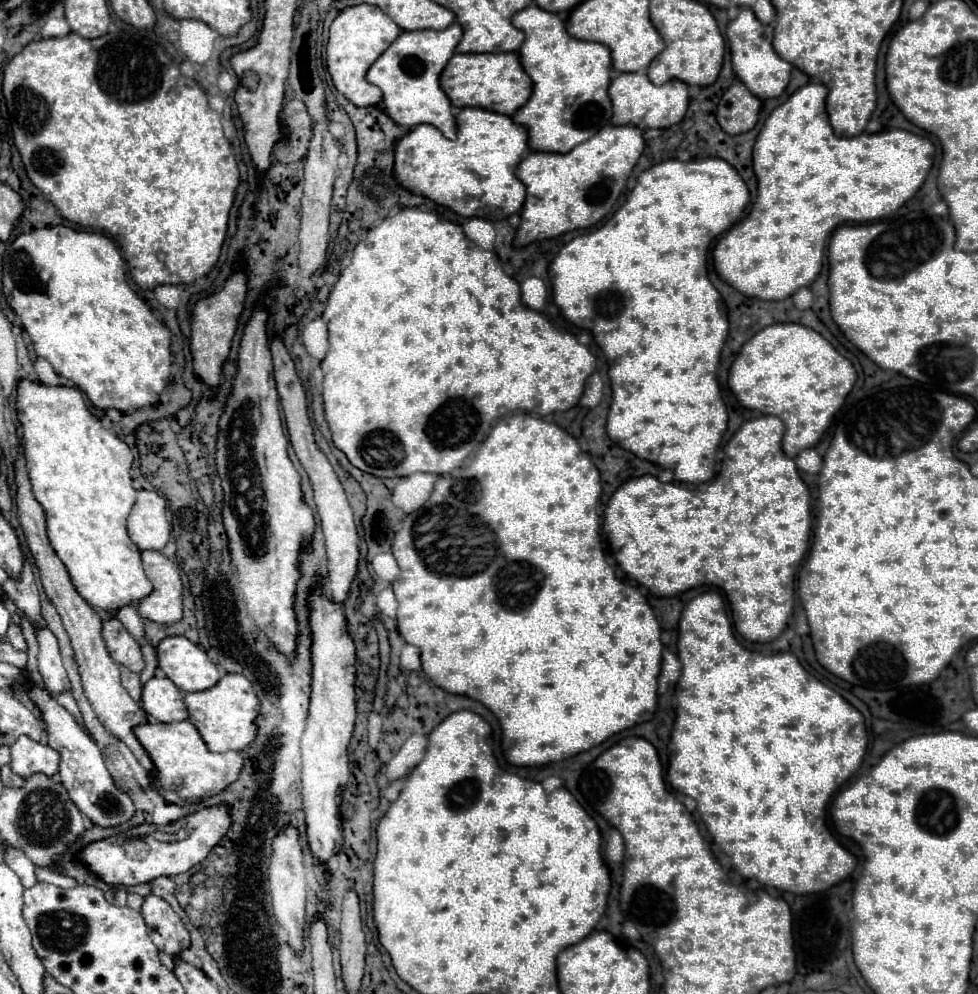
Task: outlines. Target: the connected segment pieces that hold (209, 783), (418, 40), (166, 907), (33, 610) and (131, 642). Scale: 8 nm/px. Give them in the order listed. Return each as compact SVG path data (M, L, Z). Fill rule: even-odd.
M148 722L134 728L136 738L150 754L156 764L156 774L152 776L152 786L172 804L186 804L200 798L210 798L220 794L232 782L238 780L238 774L244 766L244 758L240 752L210 752L204 744L200 732L192 722Z
M454 22L446 30L402 32L396 42L370 66L366 78L370 84L382 90L384 110L396 124L406 128L418 124L432 124L446 138L456 138L454 106L440 86L440 74L448 60L454 56L462 32L464 30L458 22Z
M152 894L146 896L142 906L142 916L146 918L152 942L162 952L176 958L190 948L190 934L186 926L164 898Z
M28 562L20 574L20 580L8 578L4 582L4 592L18 606L18 610L22 610L24 618L34 628L46 628L46 622L40 614L40 594L38 594L38 588L36 588L36 582L32 576L32 568Z
M110 618L104 622L102 636L110 656L124 668L140 674L144 670L144 660L140 652L140 644L126 632L126 628L116 620Z

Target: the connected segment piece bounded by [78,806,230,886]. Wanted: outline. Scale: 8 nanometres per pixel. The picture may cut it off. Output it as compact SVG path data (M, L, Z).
M212 806L166 826L142 824L124 834L92 842L78 854L78 860L86 864L94 874L98 874L106 884L136 886L158 876L178 876L182 872L188 872L208 856L208 852L218 844L228 828L228 806Z

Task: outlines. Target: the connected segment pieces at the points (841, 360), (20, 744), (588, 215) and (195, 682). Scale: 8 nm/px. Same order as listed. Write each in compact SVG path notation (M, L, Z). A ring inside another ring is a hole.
M784 322L760 330L742 346L730 368L728 386L744 408L778 416L784 422L786 434L782 448L788 458L794 458L800 450L812 448L820 440L856 378L858 374L852 362L838 354L816 330Z
M20 736L10 750L12 750L10 766L22 778L28 778L36 772L44 772L48 776L54 776L58 772L60 754L44 742L36 742L28 736Z
M608 124L596 136L566 154L530 152L516 170L516 176L526 186L526 202L514 244L526 246L536 240L598 224L616 204L644 146L638 126Z
M168 636L158 644L158 666L182 692L200 692L220 680L208 654L184 636Z

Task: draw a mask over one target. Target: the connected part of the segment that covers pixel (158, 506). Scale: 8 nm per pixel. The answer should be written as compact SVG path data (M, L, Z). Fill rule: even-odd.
M138 490L138 500L128 516L128 534L140 550L162 550L170 538L166 498L154 490Z

